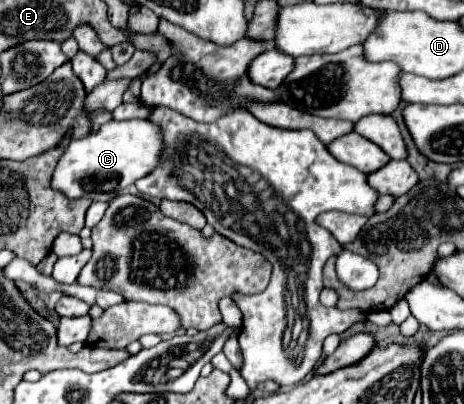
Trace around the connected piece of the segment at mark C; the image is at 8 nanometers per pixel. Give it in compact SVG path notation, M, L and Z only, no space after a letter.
M147 119L107 121L87 137L71 139L65 147L53 179L53 191L63 193L67 199L87 197L91 201L111 201L121 189L133 185L137 179L153 171L161 153L161 129Z

